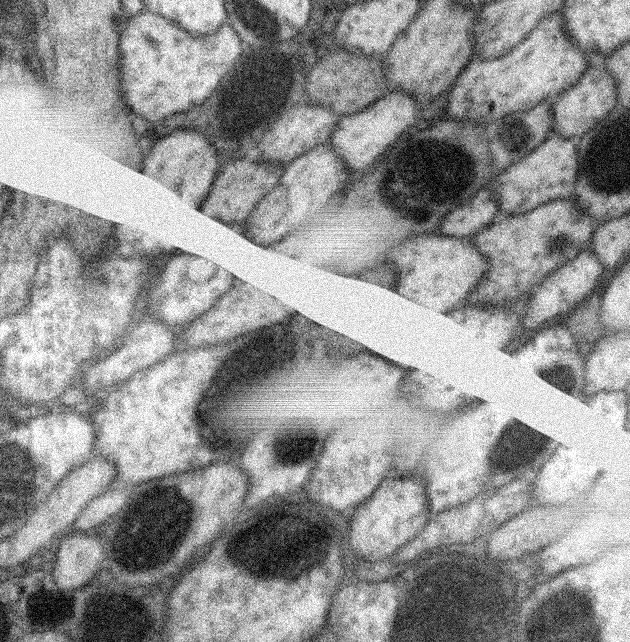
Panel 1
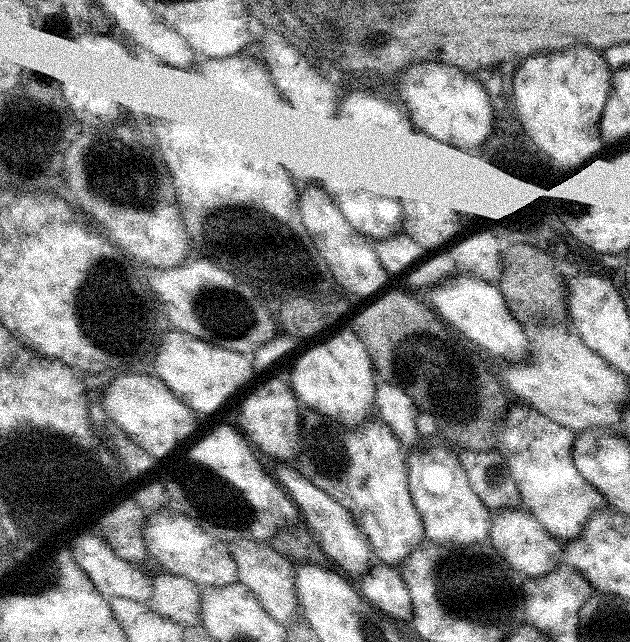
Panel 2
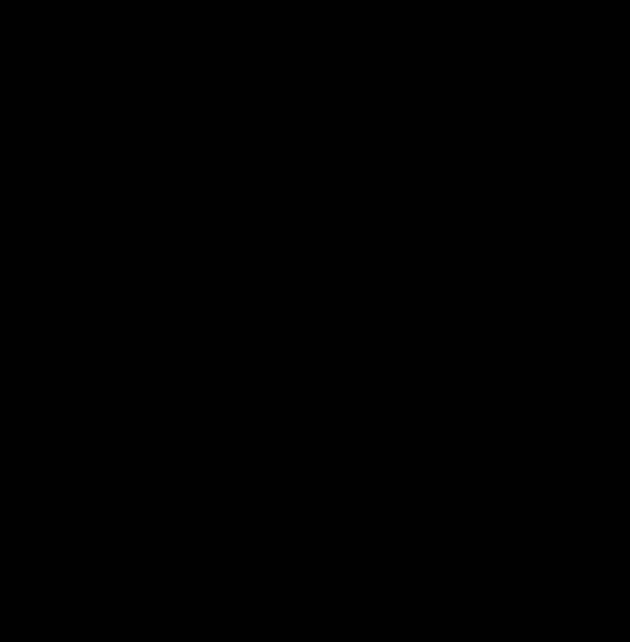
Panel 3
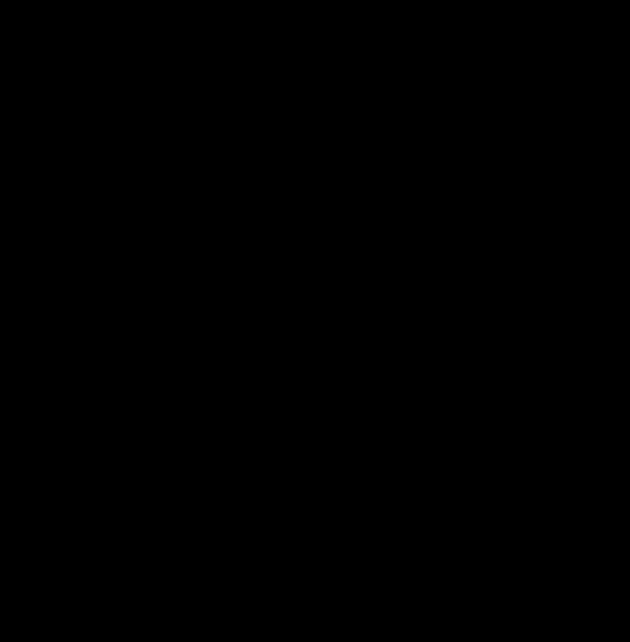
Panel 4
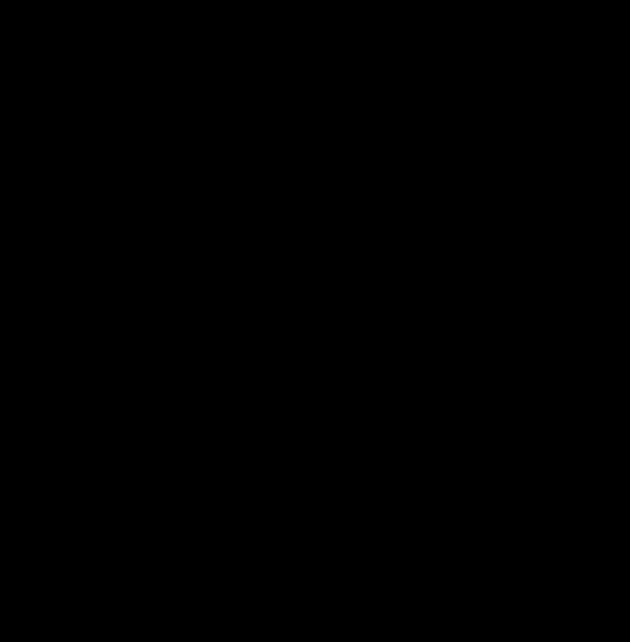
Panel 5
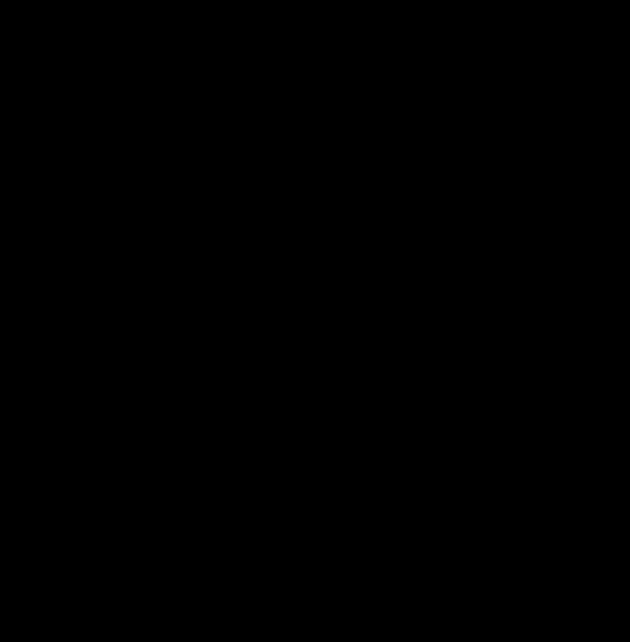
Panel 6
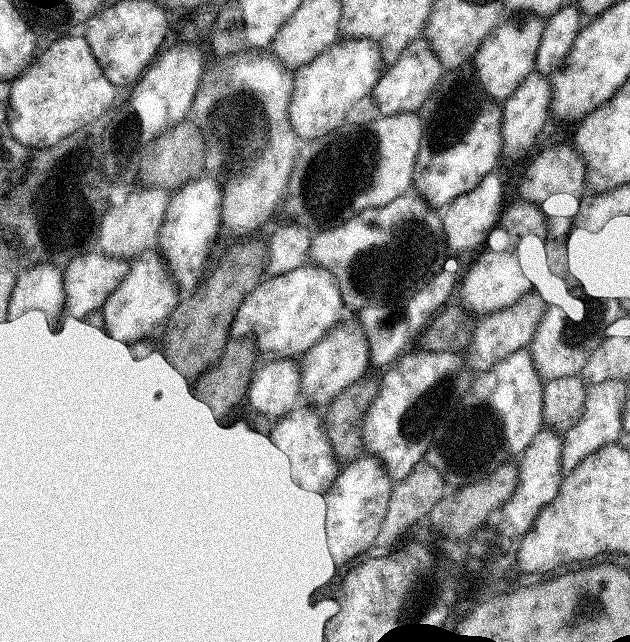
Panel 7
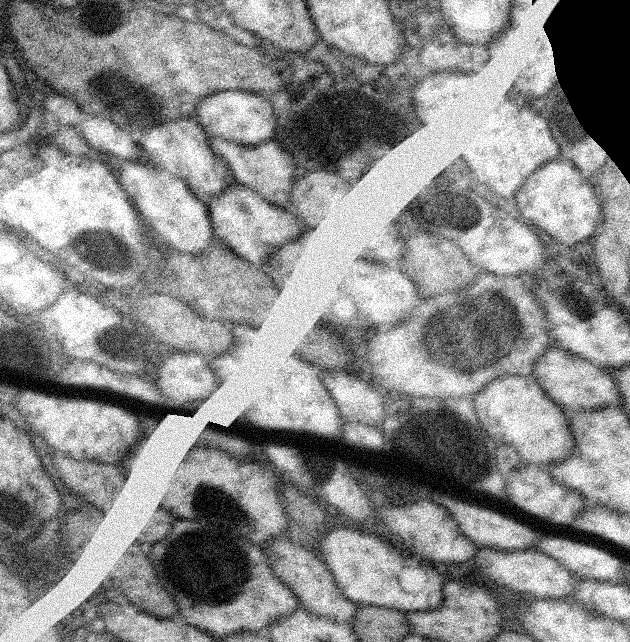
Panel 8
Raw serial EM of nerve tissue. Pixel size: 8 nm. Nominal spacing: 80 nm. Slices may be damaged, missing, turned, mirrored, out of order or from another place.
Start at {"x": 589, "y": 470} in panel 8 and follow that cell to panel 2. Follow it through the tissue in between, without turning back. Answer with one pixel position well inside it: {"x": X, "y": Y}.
{"x": 621, "y": 556}

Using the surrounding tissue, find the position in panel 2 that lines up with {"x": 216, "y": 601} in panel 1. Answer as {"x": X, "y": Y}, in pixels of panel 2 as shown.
{"x": 58, "y": 258}

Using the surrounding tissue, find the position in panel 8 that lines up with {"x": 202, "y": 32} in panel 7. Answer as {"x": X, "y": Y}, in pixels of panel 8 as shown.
{"x": 575, "y": 276}

